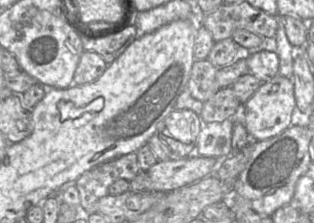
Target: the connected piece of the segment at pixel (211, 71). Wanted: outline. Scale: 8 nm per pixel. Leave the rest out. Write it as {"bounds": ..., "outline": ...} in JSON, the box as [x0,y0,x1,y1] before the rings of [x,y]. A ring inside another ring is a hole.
{"bounds":[186,60,218,103],"outline":[[[206,60],[195,61],[186,88],[191,96],[203,103],[218,90],[216,75],[218,68]]]}

